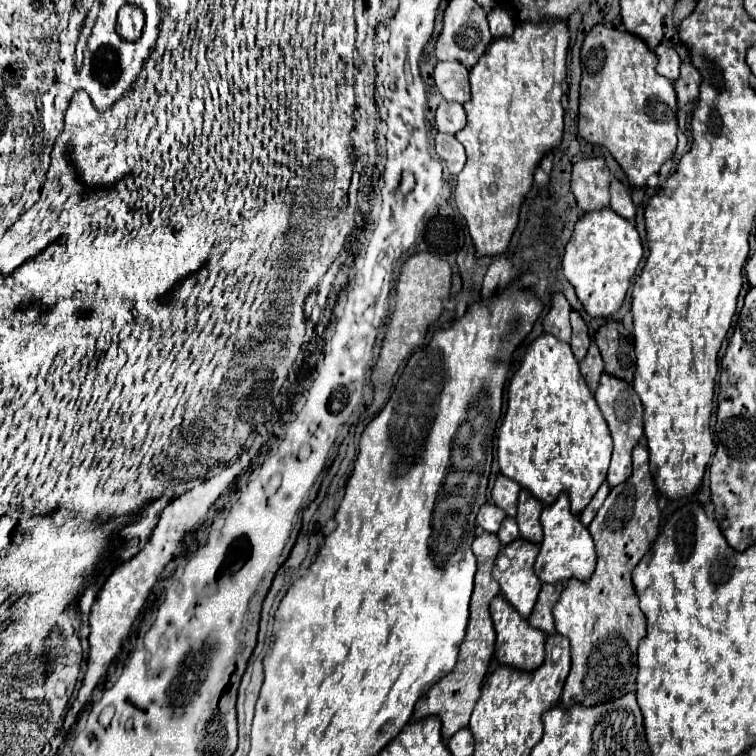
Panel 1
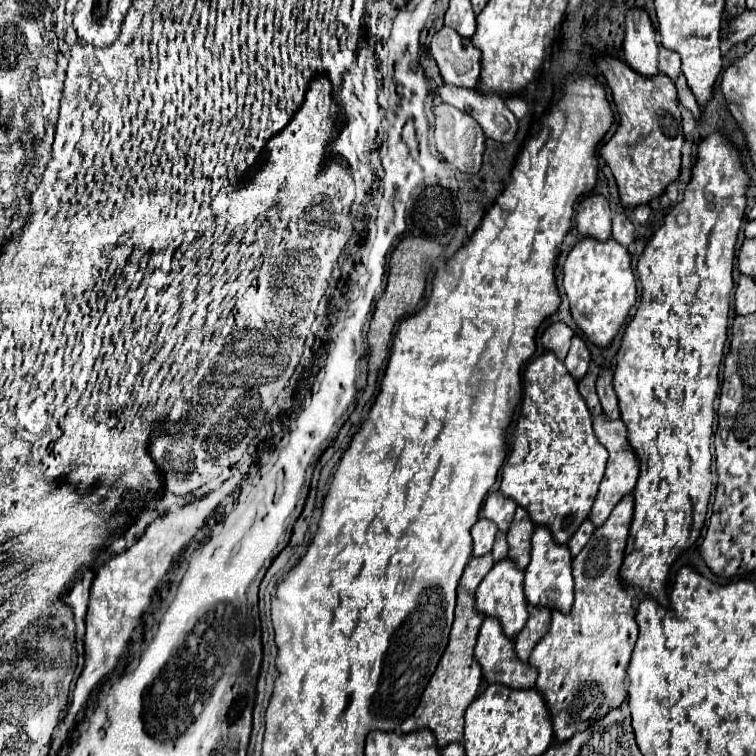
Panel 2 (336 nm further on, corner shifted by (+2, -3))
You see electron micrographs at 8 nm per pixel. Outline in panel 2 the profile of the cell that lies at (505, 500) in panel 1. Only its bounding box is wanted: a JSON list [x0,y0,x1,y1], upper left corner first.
[482,491,516,531]

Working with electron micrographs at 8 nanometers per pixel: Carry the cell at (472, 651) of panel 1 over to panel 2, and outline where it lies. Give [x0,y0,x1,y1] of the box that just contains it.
[414,555,494,747]

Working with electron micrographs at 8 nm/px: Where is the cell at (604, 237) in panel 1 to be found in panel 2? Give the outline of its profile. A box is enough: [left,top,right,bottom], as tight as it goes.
[564,239,636,347]

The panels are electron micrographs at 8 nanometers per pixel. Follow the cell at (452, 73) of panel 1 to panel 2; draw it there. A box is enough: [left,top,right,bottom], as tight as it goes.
[430,27,482,87]

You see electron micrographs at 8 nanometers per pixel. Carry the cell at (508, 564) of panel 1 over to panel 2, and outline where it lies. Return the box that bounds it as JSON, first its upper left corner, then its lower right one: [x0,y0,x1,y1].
[474,559,528,639]

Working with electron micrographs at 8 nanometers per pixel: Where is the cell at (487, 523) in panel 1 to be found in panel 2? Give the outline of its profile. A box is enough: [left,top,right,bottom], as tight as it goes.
[472,519,496,557]

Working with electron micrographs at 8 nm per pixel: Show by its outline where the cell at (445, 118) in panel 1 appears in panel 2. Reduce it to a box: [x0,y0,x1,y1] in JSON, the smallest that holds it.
[440,85,516,143]

